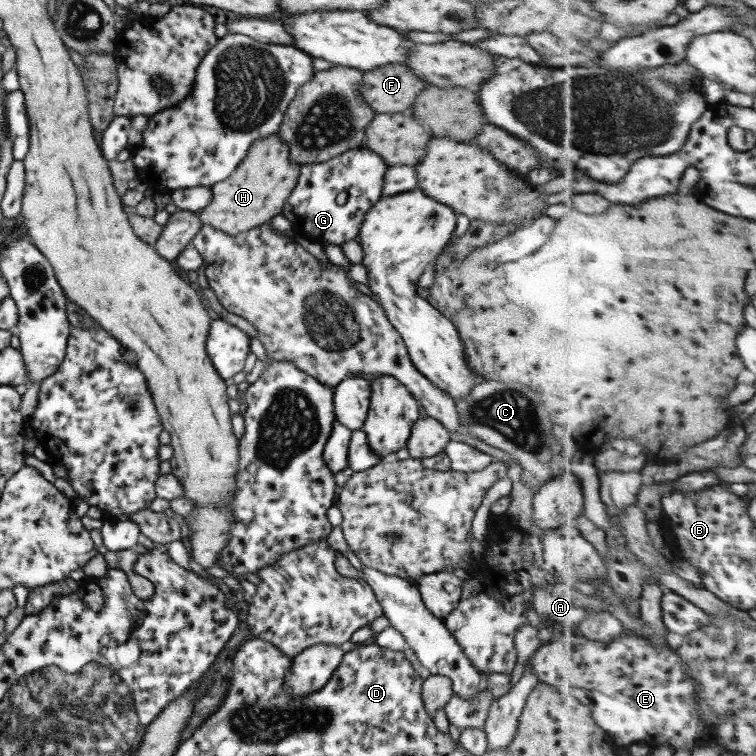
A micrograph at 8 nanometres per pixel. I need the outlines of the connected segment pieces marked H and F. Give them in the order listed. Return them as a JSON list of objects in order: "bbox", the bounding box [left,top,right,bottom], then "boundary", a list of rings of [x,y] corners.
[{"bbox":[197,134,299,235],"boundary":[[[276,134],[253,142],[231,175],[210,186],[212,198],[197,212],[200,222],[227,235],[237,235],[268,222],[282,211],[297,183],[299,167],[291,162],[287,144]]]},{"bbox":[359,64,425,113],"boundary":[[[403,64],[381,65],[362,71],[359,92],[375,113],[401,113],[425,86]]]}]

